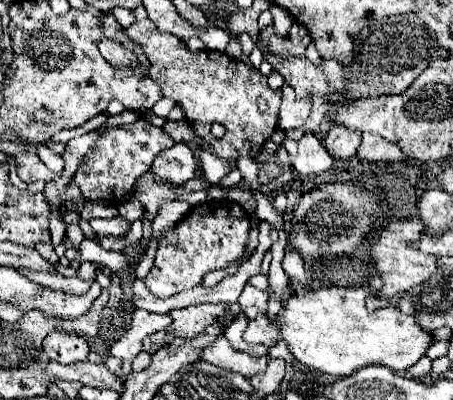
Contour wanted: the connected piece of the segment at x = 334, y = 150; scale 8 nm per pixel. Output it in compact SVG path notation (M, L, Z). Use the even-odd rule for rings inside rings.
M334 125L324 139L324 147L336 159L350 159L360 147L360 133Z

